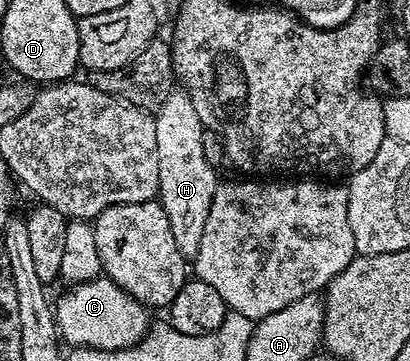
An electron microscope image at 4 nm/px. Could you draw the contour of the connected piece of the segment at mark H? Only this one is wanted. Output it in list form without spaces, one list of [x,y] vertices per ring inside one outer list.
[[[173,90],[154,115],[158,137],[158,201],[164,206],[170,221],[170,233],[174,233],[174,245],[185,257],[194,257],[198,245],[202,245],[202,229],[206,229],[206,217],[210,214],[210,201],[218,186],[217,168],[206,161],[202,137],[206,128],[196,113],[190,97],[183,90]]]

